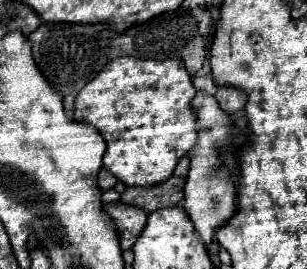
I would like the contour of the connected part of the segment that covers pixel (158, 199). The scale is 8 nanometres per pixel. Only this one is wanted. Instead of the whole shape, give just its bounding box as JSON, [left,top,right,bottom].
[121,176,185,212]

